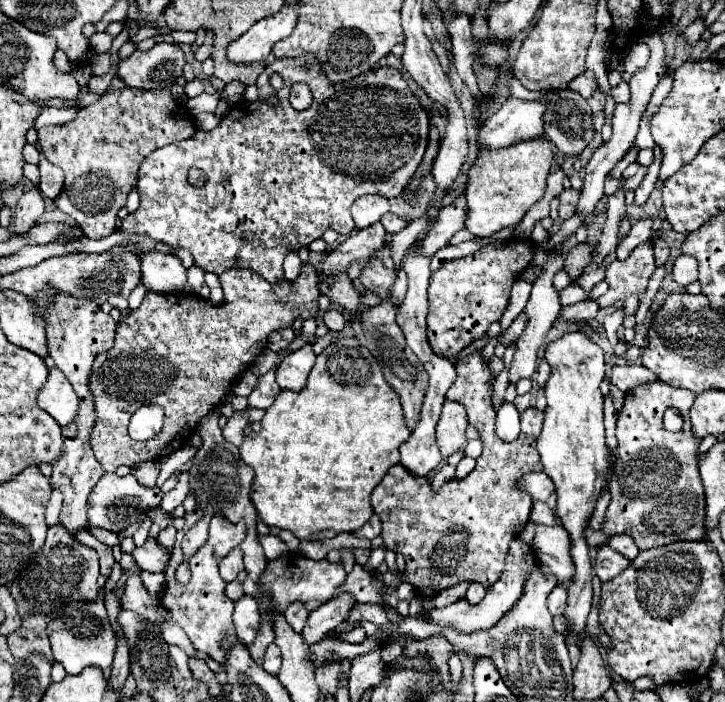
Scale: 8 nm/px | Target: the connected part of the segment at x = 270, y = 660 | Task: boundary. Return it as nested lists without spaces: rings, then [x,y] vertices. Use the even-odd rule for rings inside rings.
[[[272,643],[272,645],[266,649],[266,657],[264,657],[262,669],[264,669],[266,673],[270,673],[270,675],[276,675],[278,669],[280,669],[280,663],[282,663],[282,659],[280,659],[280,649],[278,649],[276,643]]]

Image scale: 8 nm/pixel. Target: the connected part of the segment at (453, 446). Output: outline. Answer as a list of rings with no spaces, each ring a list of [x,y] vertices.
[[[444,401],[442,415],[436,425],[436,441],[444,457],[450,457],[466,447],[466,425],[468,421],[464,407],[456,401]]]

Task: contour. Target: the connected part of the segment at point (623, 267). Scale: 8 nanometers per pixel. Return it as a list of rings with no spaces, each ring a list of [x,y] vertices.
[[[648,239],[646,243],[640,243],[630,253],[628,259],[624,261],[614,259],[606,267],[606,283],[610,285],[610,289],[606,295],[598,299],[598,307],[606,309],[616,301],[628,299],[630,295],[636,295],[638,299],[642,299],[654,271],[656,271],[654,247],[652,247],[652,241]]]

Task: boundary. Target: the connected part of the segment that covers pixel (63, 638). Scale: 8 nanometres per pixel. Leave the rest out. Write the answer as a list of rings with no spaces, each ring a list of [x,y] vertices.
[[[102,595],[96,599],[96,603],[72,603],[62,617],[50,621],[48,637],[54,661],[60,661],[68,675],[78,675],[84,667],[100,667],[104,677],[110,679],[112,661],[116,655],[116,633],[108,623]]]

